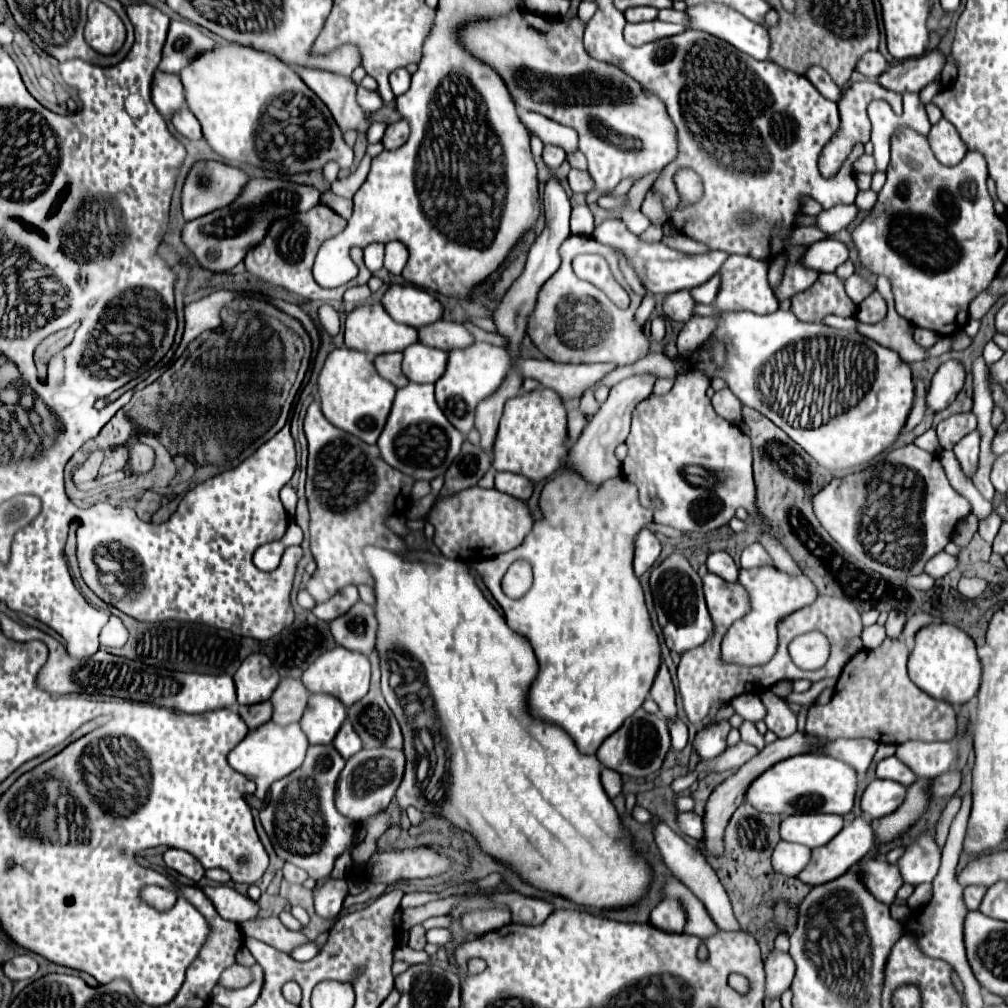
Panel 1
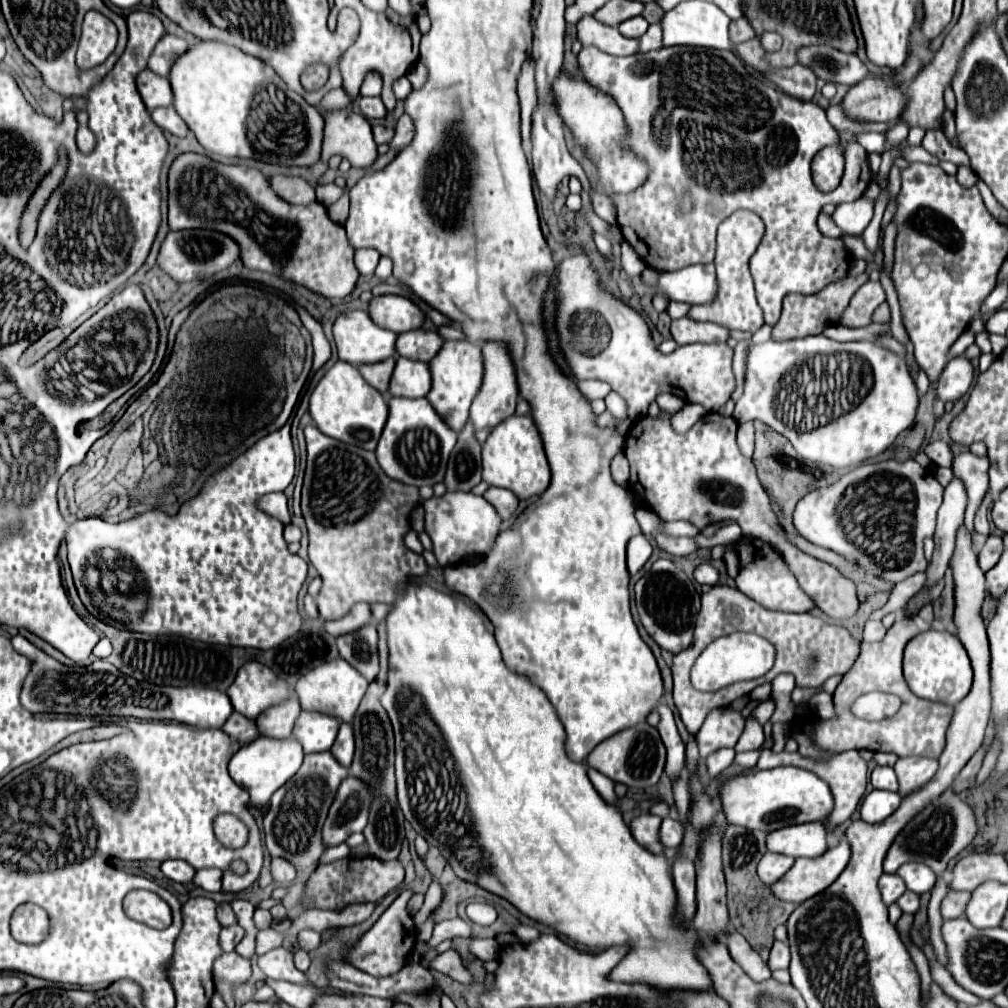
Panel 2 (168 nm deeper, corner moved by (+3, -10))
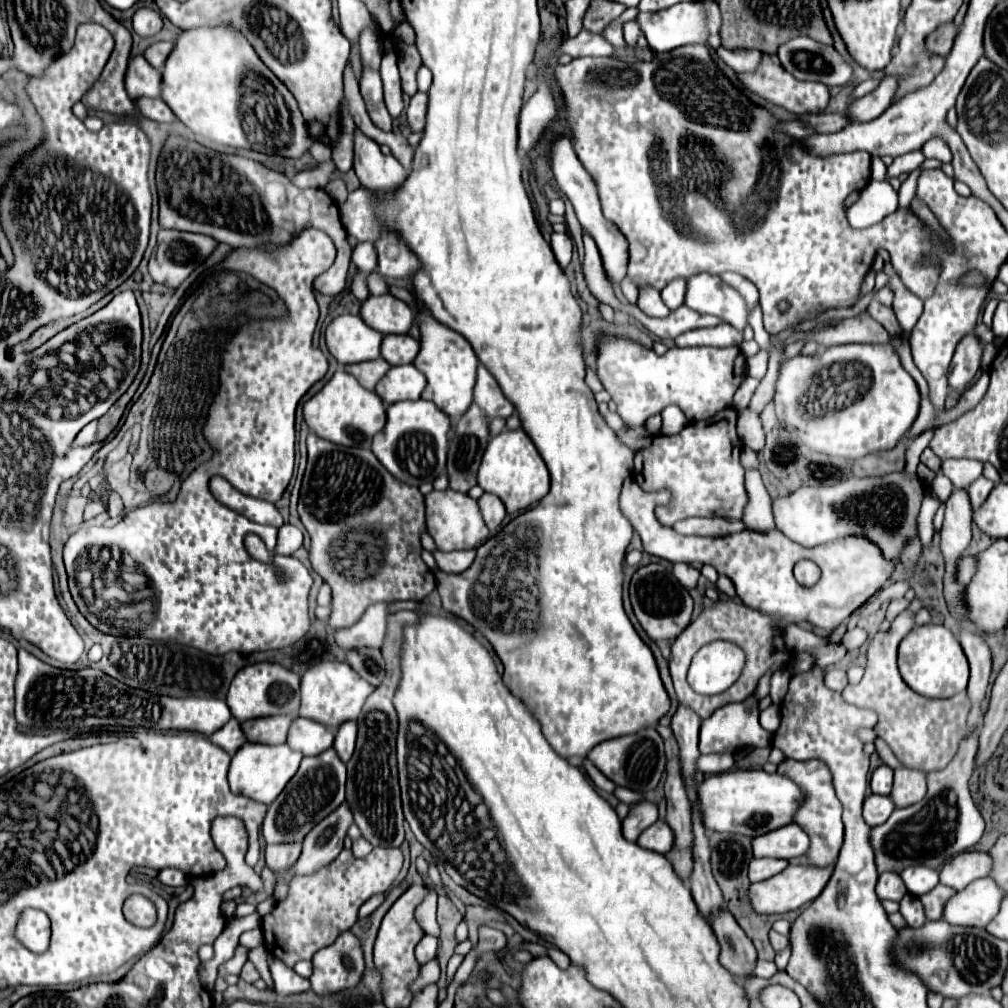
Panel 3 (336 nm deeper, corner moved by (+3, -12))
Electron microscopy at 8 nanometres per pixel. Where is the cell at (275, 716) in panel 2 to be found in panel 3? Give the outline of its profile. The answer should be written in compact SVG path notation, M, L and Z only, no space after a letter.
M270 715L258 717L242 723L242 731L246 731L246 739L252 743L280 745L286 743L286 735L292 723L292 715Z

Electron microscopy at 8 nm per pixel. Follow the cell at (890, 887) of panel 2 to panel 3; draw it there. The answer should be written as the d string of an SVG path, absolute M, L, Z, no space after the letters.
M882 873L876 885L876 893L880 899L900 901L906 895L906 885L902 883L898 873Z

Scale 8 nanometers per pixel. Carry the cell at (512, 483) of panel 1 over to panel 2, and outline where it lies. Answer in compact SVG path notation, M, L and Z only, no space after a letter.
M490 487L486 493L484 493L484 499L498 511L498 515L506 521L514 515L516 507L518 507L518 499L512 491L508 489L500 489L500 487Z

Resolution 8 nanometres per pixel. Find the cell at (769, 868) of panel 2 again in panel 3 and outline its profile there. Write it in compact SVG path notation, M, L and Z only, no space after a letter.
M752 859L748 875L750 875L752 883L758 883L758 881L766 881L766 879L778 875L786 867L788 867L786 859Z

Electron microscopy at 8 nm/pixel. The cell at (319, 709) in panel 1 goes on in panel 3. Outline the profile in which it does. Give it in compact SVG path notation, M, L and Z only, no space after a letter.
M304 717L294 719L288 735L288 745L294 747L296 751L302 751L304 755L320 755L322 751L330 749L332 743L334 729Z

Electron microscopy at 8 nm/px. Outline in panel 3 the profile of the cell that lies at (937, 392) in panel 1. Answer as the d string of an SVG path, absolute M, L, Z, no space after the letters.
M970 333L966 339L962 339L962 343L958 343L950 363L948 385L952 391L962 393L970 385L970 381L980 369L980 357L982 357L982 343L976 339L974 333Z

